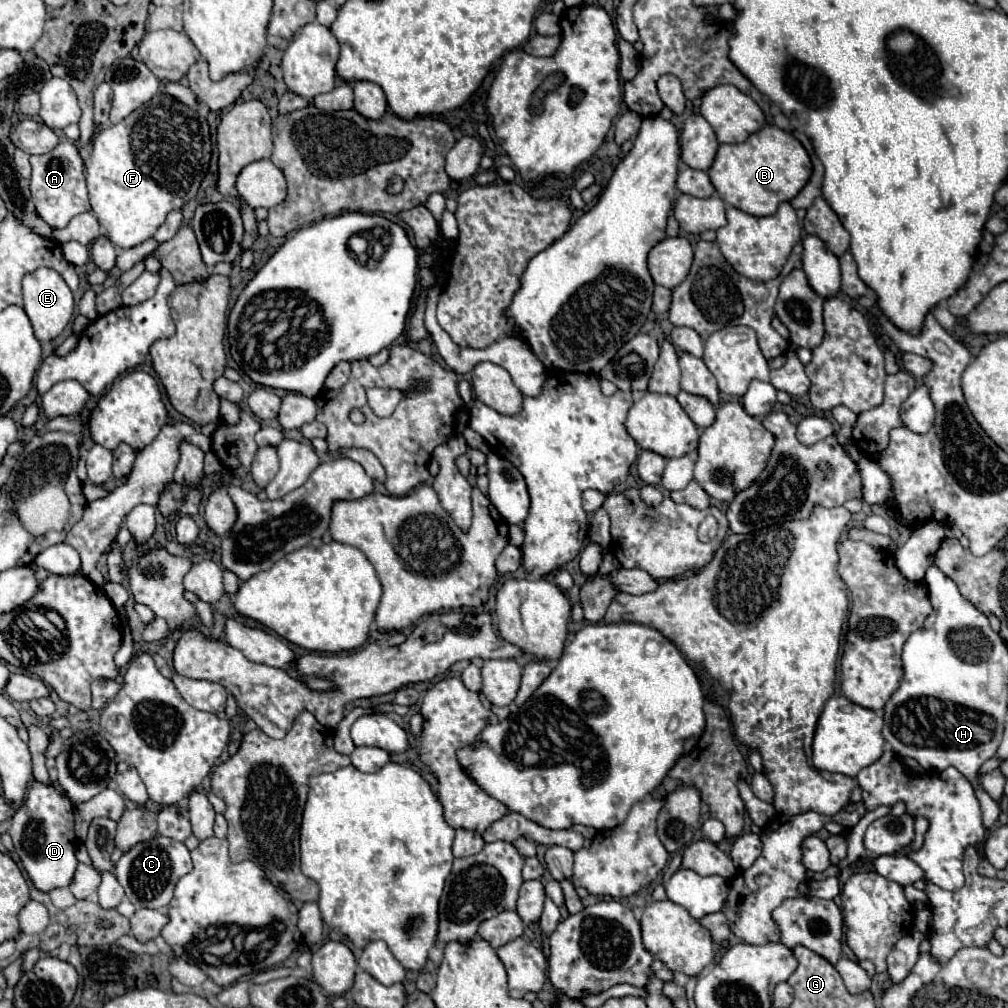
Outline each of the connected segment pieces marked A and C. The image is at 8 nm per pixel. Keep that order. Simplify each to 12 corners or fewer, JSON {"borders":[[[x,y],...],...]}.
{"borders":[[[73,140],[31,156],[33,204],[51,228],[91,210]],[[183,842],[133,846],[115,878],[135,908],[163,910],[193,868]]]}

